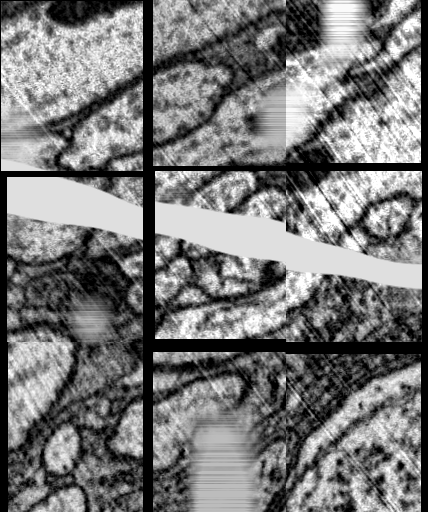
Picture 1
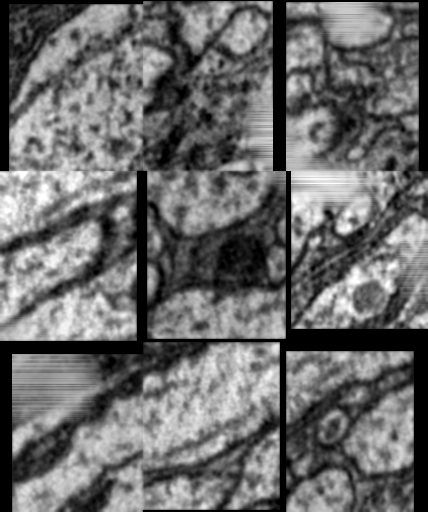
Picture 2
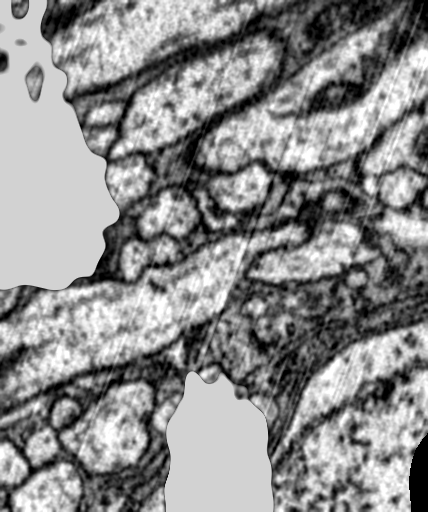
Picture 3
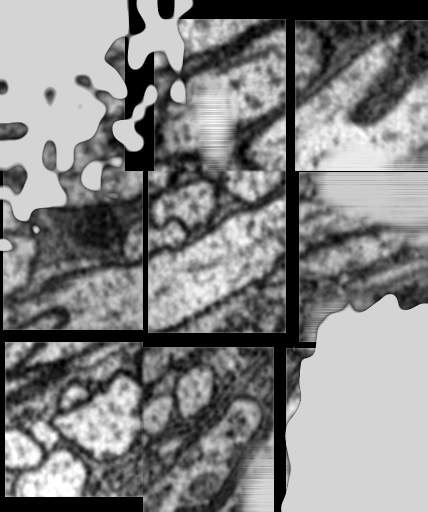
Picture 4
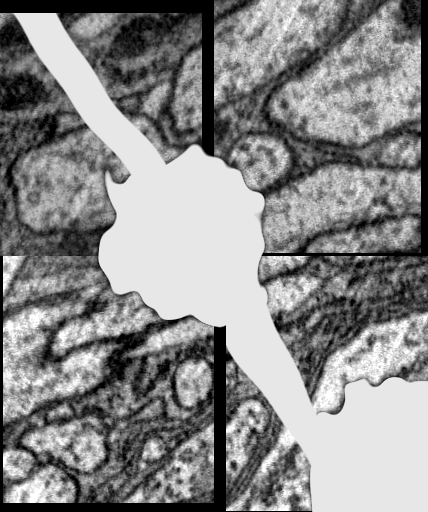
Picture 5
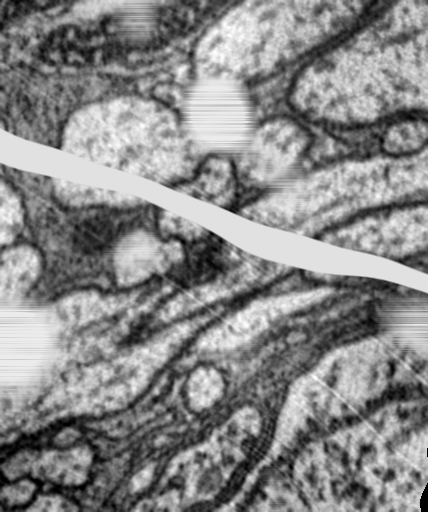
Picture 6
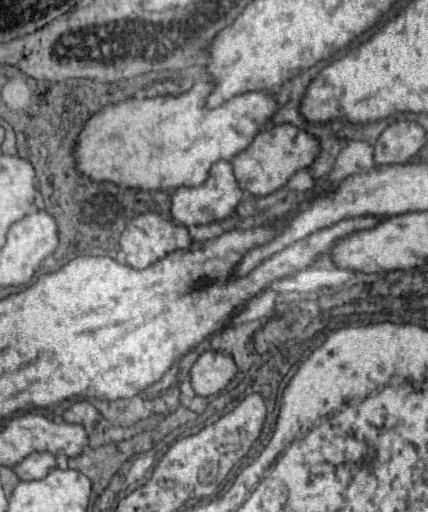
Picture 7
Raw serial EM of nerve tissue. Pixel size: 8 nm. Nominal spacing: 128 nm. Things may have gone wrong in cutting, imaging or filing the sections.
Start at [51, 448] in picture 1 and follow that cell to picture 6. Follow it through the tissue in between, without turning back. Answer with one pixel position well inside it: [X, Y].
[68, 436]

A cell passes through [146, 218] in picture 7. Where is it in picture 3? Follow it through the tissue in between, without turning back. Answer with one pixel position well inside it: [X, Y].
[136, 254]

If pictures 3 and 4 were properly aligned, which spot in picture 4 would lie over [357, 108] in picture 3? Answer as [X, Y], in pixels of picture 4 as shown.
[367, 128]

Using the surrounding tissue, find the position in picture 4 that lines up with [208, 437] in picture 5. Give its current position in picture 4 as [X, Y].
[206, 444]

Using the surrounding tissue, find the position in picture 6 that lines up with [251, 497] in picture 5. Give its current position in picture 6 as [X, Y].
[247, 498]

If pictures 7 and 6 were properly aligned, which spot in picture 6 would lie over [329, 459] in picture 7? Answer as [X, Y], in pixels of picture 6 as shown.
[321, 479]

